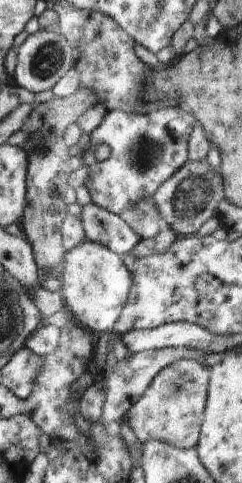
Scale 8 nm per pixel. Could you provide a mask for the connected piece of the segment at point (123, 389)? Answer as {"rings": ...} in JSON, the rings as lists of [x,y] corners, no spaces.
{"rings":[[[167,347],[131,354],[129,359],[118,363],[115,371],[104,375],[106,402],[103,405],[102,417],[100,418],[101,423],[108,427],[111,422],[117,422],[122,416],[126,416],[131,411],[134,400],[141,398],[146,393],[151,381],[167,365],[177,363],[181,359],[199,360],[208,354],[207,351],[197,351],[197,349],[191,349],[191,347]]]}

